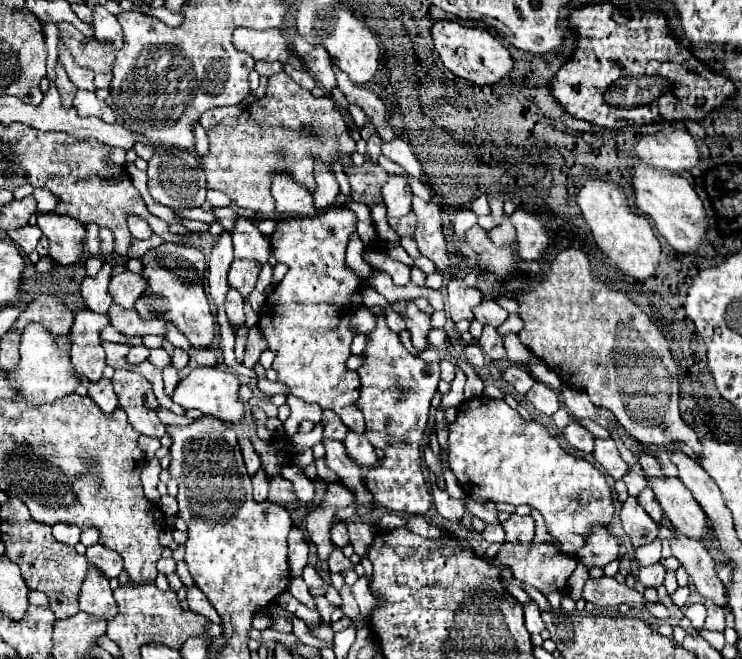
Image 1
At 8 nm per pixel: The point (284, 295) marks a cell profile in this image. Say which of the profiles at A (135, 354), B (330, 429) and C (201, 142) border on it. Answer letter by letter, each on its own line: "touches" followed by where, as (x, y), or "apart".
A: apart
B: touches (338, 416)
C: apart

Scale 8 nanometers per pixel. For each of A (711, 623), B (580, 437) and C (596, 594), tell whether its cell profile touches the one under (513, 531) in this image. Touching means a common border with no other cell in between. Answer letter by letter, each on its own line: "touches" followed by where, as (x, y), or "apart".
A: apart
B: apart
C: apart

